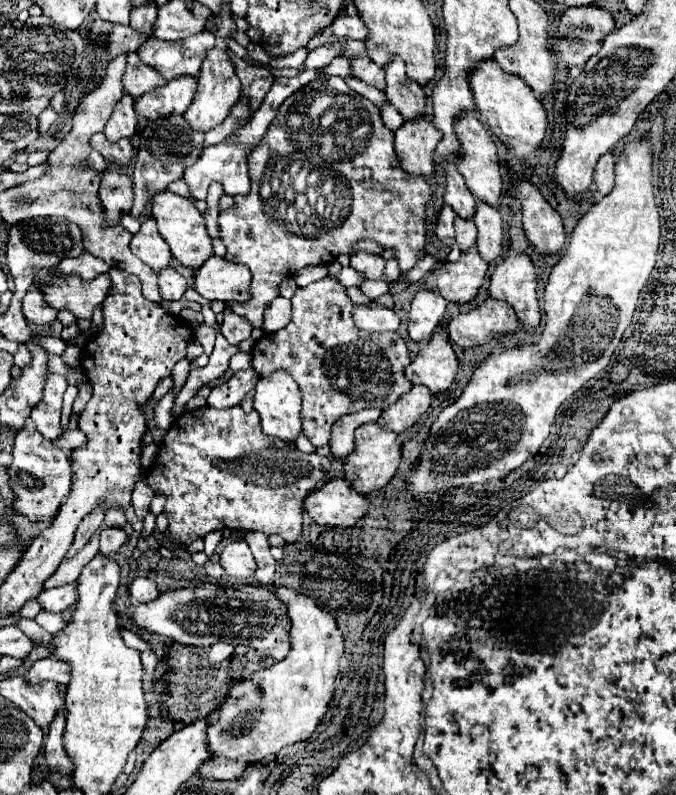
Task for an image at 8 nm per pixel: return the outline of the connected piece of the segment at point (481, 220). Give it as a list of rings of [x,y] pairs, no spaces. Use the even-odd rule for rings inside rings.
[[[488,204],[476,206],[474,224],[478,228],[476,248],[486,262],[494,262],[504,252],[504,226],[500,212],[496,208],[488,208]]]

